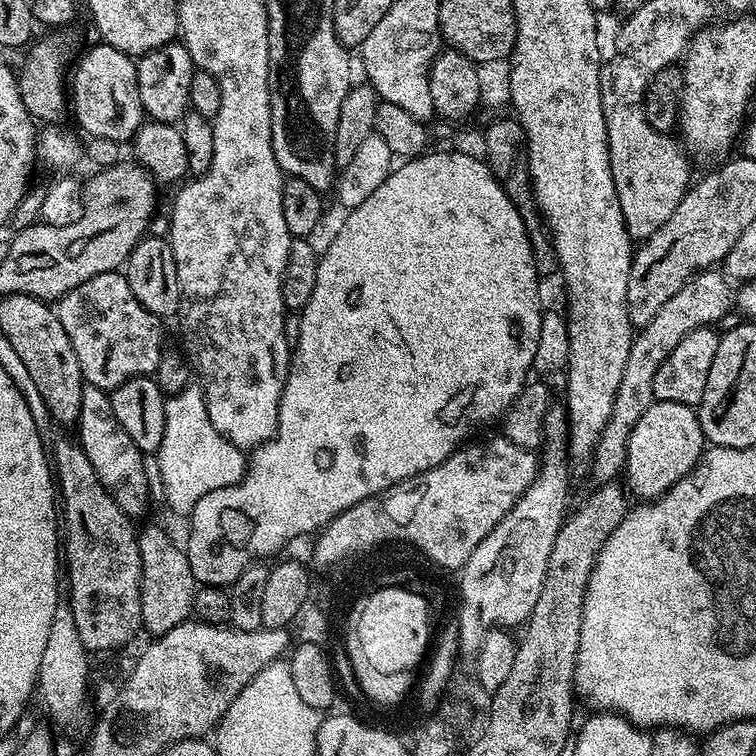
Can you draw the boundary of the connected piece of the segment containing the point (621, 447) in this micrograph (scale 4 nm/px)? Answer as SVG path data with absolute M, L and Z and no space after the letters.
M705 270L697 272L682 286L682 290L678 290L678 294L674 294L674 298L669 298L663 304L662 310L658 310L658 314L654 314L654 318L650 318L650 322L643 324L639 331L633 335L630 358L626 358L626 370L622 370L622 382L618 382L618 394L614 398L614 406L610 410L610 416L604 429L601 430L600 437L592 447L590 462L592 462L593 481L591 483L593 485L611 484L617 479L616 475L619 472L621 475L625 471L624 463L628 457L630 434L634 430L638 418L642 418L642 414L646 414L646 410L650 410L650 406L654 403L654 374L658 374L658 366L662 366L662 362L666 362L670 350L674 350L674 346L678 346L678 342L682 342L682 338L686 338L686 334L690 334L690 330L698 330L705 326L716 326L723 315L733 311L734 292L733 289L731 292L728 287L730 287L730 284L723 271Z

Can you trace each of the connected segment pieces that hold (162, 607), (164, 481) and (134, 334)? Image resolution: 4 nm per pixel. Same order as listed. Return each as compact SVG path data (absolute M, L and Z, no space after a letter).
M156 524L139 529L136 541L142 558L140 601L142 602L142 628L153 637L174 630L192 616L192 603L196 597L198 582L190 570L187 551L172 541L172 536Z
M196 382L165 399L164 433L154 460L160 471L160 484L164 487L164 500L169 510L184 518L191 517L198 498L210 494L210 490L236 484L244 476L246 467L245 453L214 430L206 410L204 392Z
M119 271L98 274L90 278L90 282L82 282L82 286L60 297L55 310L56 316L62 322L62 330L66 330L70 338L70 346L74 346L78 366L87 383L94 385L95 388L111 390L122 386L122 382L135 376L152 376L155 373L162 355L162 347L160 348L162 320L150 310L146 310L142 302L138 302L138 298L134 298L134 290L130 290L127 275Z

